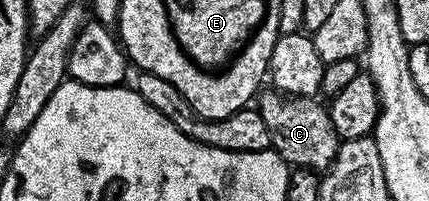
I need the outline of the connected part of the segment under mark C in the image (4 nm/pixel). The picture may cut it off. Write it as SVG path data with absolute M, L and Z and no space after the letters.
M276 91L268 92L260 94L259 111L263 115L263 123L267 123L271 131L273 152L279 154L290 167L314 171L328 169L335 159L339 144L335 127L331 127L328 108L312 97L291 97Z

